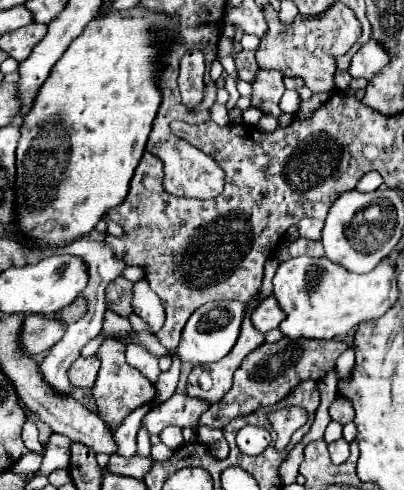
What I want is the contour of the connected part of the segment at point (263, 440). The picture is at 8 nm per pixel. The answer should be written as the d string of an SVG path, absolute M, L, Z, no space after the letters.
M244 426L236 434L236 444L242 454L248 456L260 456L271 443L271 436L268 430L258 426Z

